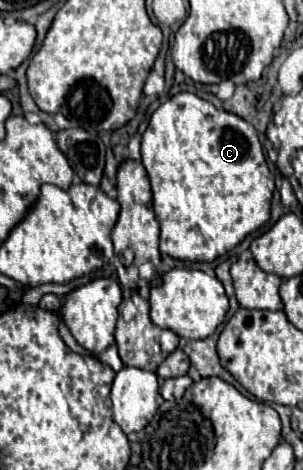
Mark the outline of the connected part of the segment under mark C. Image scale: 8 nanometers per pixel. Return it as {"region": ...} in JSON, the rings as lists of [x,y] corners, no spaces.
{"region":[[[191,92],[175,94],[151,114],[141,138],[141,164],[151,182],[153,210],[160,226],[160,252],[175,260],[213,262],[269,220],[275,182],[255,128],[231,112],[217,110],[211,102]]]}

